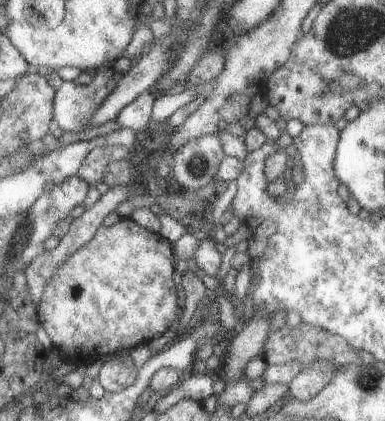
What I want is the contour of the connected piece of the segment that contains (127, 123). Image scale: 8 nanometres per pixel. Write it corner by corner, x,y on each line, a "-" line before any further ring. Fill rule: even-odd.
144,91
138,94
132,102
129,102
120,112
116,114
114,120
120,128
128,129
134,132
143,131
144,126
148,124
151,108
156,95
150,91

